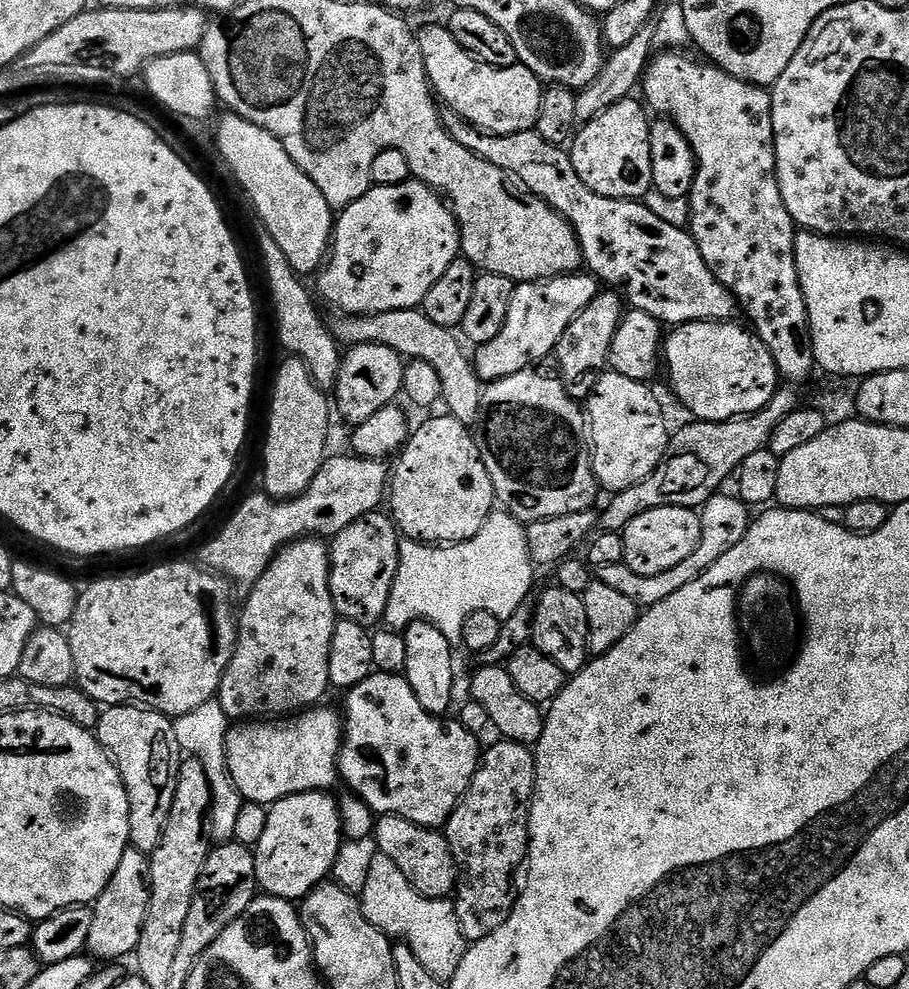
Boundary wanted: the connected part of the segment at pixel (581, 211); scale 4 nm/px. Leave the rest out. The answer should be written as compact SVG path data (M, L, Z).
M445 111L442 119L444 128L458 142L458 146L466 146L474 154L481 156L486 162L506 170L513 180L519 182L527 191L542 198L554 209L574 230L580 248L584 252L583 267L600 281L601 285L615 290L631 307L638 312L650 314L662 326L679 326L694 322L714 322L723 324L737 319L738 305L734 294L714 278L714 274L706 266L702 258L702 250L694 242L691 231L670 226L670 222L662 222L654 210L650 210L638 200L619 200L606 198L602 194L594 194L572 165L571 155L563 147L546 142L534 130L519 132L509 136L492 136L489 132L481 132L466 118L457 112Z

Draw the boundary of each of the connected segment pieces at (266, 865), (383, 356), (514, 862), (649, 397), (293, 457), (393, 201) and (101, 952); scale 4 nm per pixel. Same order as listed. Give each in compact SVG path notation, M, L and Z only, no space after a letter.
M327 791L299 792L287 796L268 808L266 831L254 846L256 857L256 882L267 895L277 896L293 902L303 901L305 896L329 879L332 867L340 856L340 840L342 841L342 825L340 823L340 806L337 797Z
M363 344L357 348L348 348L340 361L338 382L334 387L334 408L340 411L342 419L348 426L366 422L378 410L393 403L401 395L404 386L405 357L399 356L390 346Z
M501 739L500 744L496 744L492 749L483 753L480 769L474 774L474 778L470 782L470 786L466 790L466 794L458 802L458 806L453 810L452 816L448 819L448 823L444 825L442 831L448 844L452 848L452 857L456 863L456 891L454 893L454 903L456 905L456 913L458 914L458 926L462 926L462 934L465 941L475 942L486 938L490 934L494 934L494 930L498 930L506 922L506 918L510 918L512 907L516 905L517 893L512 892L512 883L516 880L516 871L521 871L522 865L528 858L528 815L532 809L532 795L536 789L536 758L533 749L527 744L516 744L512 740Z
M611 370L605 371L600 378L586 403L592 469L597 485L603 491L605 488L608 494L615 494L630 490L630 486L638 486L638 482L658 467L668 448L670 427L664 421L659 398L648 389L645 381L626 378Z
M288 358L288 361L281 366L276 372L276 381L272 384L272 405L268 408L268 433L264 436L264 484L262 484L263 491L270 496L275 496L277 500L292 500L296 496L301 496L305 490L310 486L310 482L314 482L314 478L318 474L320 467L324 465L326 453L328 448L328 408L330 412L330 400L326 397L325 389L316 384L314 378L311 376L310 370L307 366L297 358Z
M415 178L398 186L374 186L335 217L330 251L315 277L314 292L345 316L373 316L390 310L420 308L426 294L430 294L430 286L446 274L450 262L460 255L460 224L435 188Z
M129 846L122 854L122 862L118 862L118 870L114 870L114 878L110 878L106 890L96 899L92 908L94 923L90 925L87 951L97 961L100 959L104 960L100 962L120 962L123 956L131 957L135 953L152 893L151 865L149 853Z

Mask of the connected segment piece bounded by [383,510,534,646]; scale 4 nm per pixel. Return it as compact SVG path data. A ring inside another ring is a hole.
M493 510L486 518L482 530L478 530L474 538L463 540L460 544L437 546L421 544L418 540L401 539L398 574L394 574L394 586L390 590L390 602L386 606L383 623L403 630L416 620L425 620L446 634L446 642L460 646L462 626L466 626L466 618L470 618L474 610L490 610L490 614L507 618L526 603L532 592L532 571L534 565L528 549L527 527L503 510Z

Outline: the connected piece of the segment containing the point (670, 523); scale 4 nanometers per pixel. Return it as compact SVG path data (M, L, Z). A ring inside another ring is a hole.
M662 506L658 510L638 514L638 518L624 527L622 535L625 566L634 570L634 574L653 576L678 566L678 562L686 562L686 558L698 550L702 542L702 522L699 511L682 506Z

